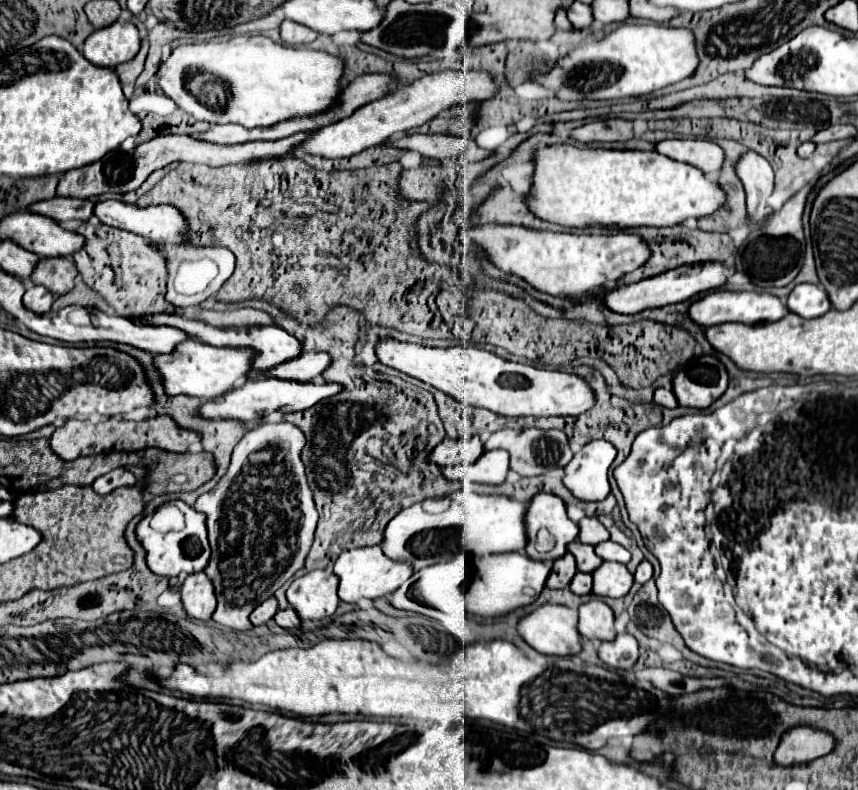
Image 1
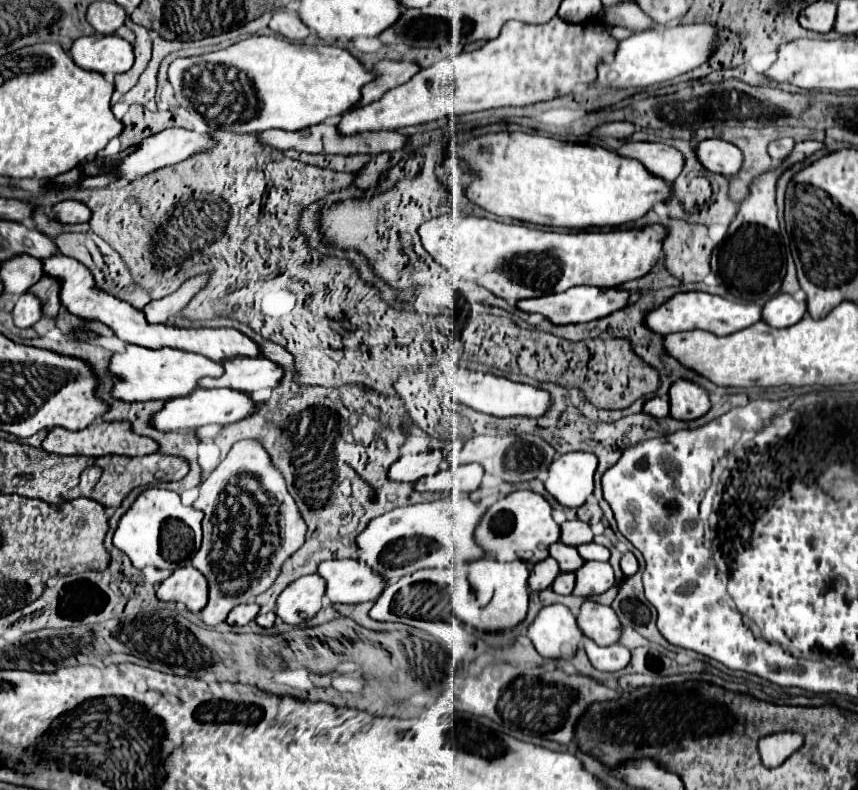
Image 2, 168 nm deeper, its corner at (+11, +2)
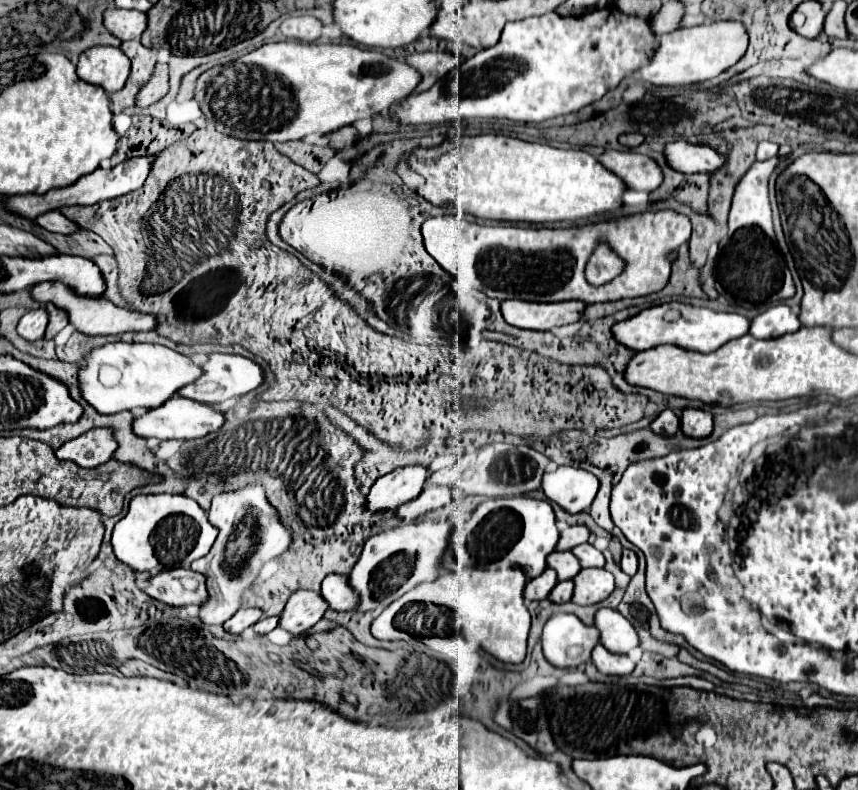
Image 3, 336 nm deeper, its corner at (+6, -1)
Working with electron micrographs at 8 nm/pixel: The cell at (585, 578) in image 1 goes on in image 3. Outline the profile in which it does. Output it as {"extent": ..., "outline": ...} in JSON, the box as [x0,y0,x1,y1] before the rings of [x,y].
{"extent":[547,581,573,603],"outline":[[[563,581],[555,585],[555,589],[549,593],[547,599],[553,603],[567,603],[571,601],[571,595],[573,595],[573,581]]]}

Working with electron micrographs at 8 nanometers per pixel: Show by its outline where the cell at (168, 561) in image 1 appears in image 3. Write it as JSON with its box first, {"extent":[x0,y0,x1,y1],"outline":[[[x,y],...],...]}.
{"extent":[113,495,217,571],"outline":[[[137,495],[131,499],[129,513],[113,527],[113,549],[119,561],[129,565],[135,571],[165,571],[175,565],[183,565],[189,559],[191,563],[209,553],[217,529],[207,521],[207,513],[185,495]]]}

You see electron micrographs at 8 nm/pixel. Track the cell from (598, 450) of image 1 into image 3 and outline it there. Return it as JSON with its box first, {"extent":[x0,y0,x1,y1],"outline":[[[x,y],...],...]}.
{"extent":[541,467,599,513],"outline":[[[557,467],[551,473],[543,475],[541,489],[545,497],[557,503],[567,513],[581,513],[587,511],[593,503],[599,481],[577,467]]]}

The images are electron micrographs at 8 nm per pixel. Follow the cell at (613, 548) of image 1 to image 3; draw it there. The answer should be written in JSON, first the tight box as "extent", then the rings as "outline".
{"extent":[571,543,605,569],"outline":[[[583,543],[583,545],[577,545],[571,549],[571,553],[579,559],[581,567],[587,569],[587,567],[603,567],[605,565],[605,557],[601,551],[597,551],[593,545],[589,543]]]}

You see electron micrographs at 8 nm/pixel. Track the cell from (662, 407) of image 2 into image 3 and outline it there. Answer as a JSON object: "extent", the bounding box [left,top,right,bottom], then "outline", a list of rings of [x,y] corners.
{"extent":[651,409,679,435],"outline":[[[665,409],[661,411],[653,421],[651,421],[651,429],[653,433],[657,435],[675,435],[679,431],[679,417],[671,411],[671,409]]]}

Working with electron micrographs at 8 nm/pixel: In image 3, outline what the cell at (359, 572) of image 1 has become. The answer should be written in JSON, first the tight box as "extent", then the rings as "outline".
{"extent":[321,575,357,611],"outline":[[[341,575],[325,577],[321,585],[321,597],[335,611],[353,611],[357,607],[357,595],[353,593],[353,589],[349,591],[347,577],[341,577]]]}

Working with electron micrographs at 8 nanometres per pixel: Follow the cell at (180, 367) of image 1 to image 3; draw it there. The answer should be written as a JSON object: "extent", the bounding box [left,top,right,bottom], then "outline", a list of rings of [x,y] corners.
{"extent":[79,343,201,415],"outline":[[[107,343],[95,347],[79,367],[79,389],[83,399],[101,415],[113,415],[133,409],[155,409],[163,405],[177,389],[197,381],[201,367],[189,357],[163,345],[145,343]]]}

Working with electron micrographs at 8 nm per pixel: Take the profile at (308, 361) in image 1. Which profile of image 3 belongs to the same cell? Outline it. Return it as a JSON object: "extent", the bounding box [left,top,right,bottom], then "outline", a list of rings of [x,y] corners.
{"extent":[177,353,263,405],"outline":[[[213,353],[209,355],[209,359],[201,365],[203,375],[185,385],[183,389],[177,391],[177,395],[185,397],[185,399],[193,399],[193,401],[201,401],[205,405],[217,405],[221,401],[227,401],[231,397],[239,397],[243,393],[249,393],[253,389],[257,389],[263,383],[263,371],[257,363],[253,363],[247,357],[241,355],[223,355],[223,353]]]}

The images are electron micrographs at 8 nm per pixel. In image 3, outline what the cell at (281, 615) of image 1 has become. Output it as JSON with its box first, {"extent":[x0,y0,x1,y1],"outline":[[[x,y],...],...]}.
{"extent":[253,617,279,635],"outline":[[[265,617],[265,619],[257,621],[257,623],[253,625],[253,629],[255,629],[255,633],[259,633],[259,635],[267,635],[269,631],[273,631],[273,629],[277,627],[277,623],[279,623],[279,617]]]}

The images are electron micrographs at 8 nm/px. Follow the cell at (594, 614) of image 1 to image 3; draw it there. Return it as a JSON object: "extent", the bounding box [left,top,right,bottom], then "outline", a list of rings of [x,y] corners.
{"extent":[595,609,639,655],"outline":[[[599,609],[595,615],[595,627],[601,631],[601,643],[605,649],[625,655],[639,647],[639,635],[635,627],[617,609]]]}

